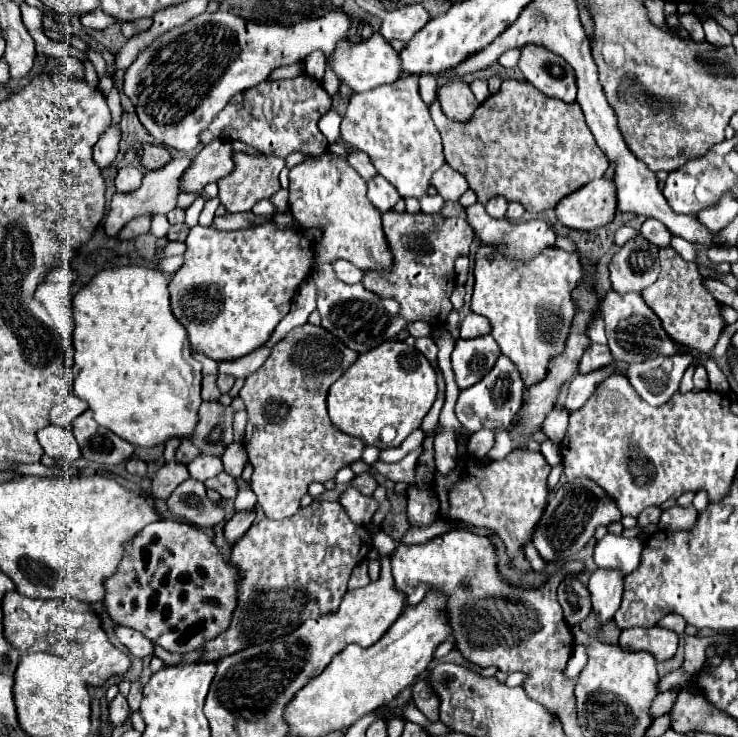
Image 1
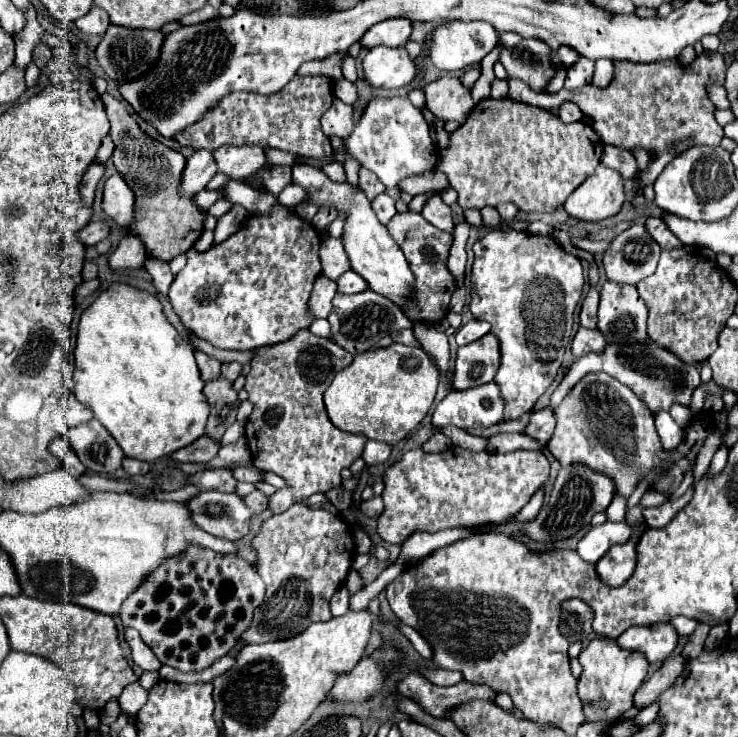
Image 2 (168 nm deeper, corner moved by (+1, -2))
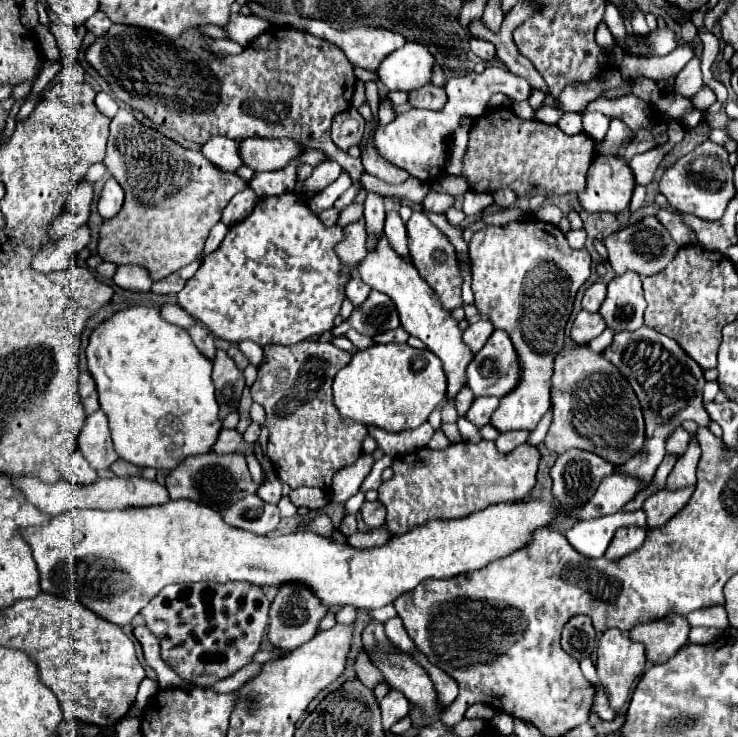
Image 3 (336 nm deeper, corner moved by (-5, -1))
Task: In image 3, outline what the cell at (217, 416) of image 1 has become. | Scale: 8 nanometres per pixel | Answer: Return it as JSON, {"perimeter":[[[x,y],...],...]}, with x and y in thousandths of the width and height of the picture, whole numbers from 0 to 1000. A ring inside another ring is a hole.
{"perimeter":[[[294,475],[294,483],[289,488],[289,521],[297,548],[297,567],[302,570],[313,559],[321,559],[327,532],[332,526],[329,505],[318,497],[305,475]]]}

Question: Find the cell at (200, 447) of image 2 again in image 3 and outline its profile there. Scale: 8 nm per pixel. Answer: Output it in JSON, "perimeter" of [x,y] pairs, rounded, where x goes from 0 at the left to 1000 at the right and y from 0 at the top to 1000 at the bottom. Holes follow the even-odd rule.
{"perimeter":[[[299,583],[297,586],[297,594],[289,605],[289,613],[302,619],[302,616],[313,616],[313,613],[321,613],[324,605],[329,602],[329,594],[321,589],[321,583]]]}

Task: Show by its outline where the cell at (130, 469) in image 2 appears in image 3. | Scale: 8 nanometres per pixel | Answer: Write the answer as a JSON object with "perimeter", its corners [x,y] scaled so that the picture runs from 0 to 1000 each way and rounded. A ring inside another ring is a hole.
{"perimeter":[[[159,624],[150,630],[150,638],[159,643],[159,646],[191,646],[194,643],[194,635],[186,635],[180,632],[178,627],[167,627],[167,624]]]}

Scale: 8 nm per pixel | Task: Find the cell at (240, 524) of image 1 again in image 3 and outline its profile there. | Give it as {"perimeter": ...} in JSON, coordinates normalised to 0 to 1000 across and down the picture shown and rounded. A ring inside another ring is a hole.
{"perimeter":[[[367,651],[367,654],[356,654],[348,665],[348,673],[356,676],[356,681],[367,681],[375,684],[381,676],[381,657],[378,651]]]}

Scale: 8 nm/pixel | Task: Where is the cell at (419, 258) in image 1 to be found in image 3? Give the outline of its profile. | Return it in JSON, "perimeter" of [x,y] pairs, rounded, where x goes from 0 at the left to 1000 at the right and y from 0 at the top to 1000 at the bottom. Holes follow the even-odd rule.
{"perimeter":[[[560,288],[560,293],[551,301],[551,326],[554,326],[554,345],[568,366],[568,372],[576,377],[576,383],[589,393],[603,421],[622,418],[627,412],[625,407],[625,372],[619,364],[619,342],[608,323],[576,293],[576,288]]]}

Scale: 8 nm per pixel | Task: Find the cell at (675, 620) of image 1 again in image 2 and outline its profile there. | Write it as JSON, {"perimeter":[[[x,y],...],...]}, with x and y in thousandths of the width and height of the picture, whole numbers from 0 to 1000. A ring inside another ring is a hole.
{"perimeter":[[[917,837],[917,840],[909,840],[909,845],[917,853],[917,859],[925,862],[925,864],[936,862],[942,856],[942,851],[947,848],[942,840],[934,840],[934,837]]]}

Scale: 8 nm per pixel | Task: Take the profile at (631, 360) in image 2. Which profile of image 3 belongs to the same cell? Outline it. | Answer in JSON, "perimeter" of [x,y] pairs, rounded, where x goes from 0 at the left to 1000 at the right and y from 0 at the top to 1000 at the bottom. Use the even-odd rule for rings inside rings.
{"perimeter":[[[869,442],[860,450],[833,453],[831,464],[817,475],[817,486],[822,486],[831,497],[836,497],[839,505],[844,505],[847,513],[852,516],[852,521],[858,524],[858,529],[869,545],[869,554],[871,554],[874,586],[877,586],[877,597],[874,597],[869,613],[860,616],[844,632],[839,632],[833,640],[852,643],[855,649],[871,654],[871,659],[874,659],[885,651],[888,638],[901,619],[904,592],[917,578],[923,578],[923,573],[942,570],[947,578],[961,578],[961,573],[963,573],[963,564],[958,562],[958,556],[953,551],[953,524],[955,524],[953,502],[936,488],[936,483],[931,483],[925,475],[920,475],[915,461],[909,461],[907,456],[898,456],[877,442]],[[907,472],[917,472],[917,475],[912,480],[907,480]],[[917,491],[925,491],[931,497],[931,507],[923,510],[923,521],[931,529],[907,529],[907,494],[917,494]]]}

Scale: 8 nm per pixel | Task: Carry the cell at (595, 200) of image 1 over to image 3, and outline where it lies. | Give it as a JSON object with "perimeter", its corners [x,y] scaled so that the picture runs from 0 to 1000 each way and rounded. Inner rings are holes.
{"perimeter":[[[809,212],[795,233],[795,255],[785,263],[793,288],[839,290],[852,280],[860,242],[847,214]]]}

